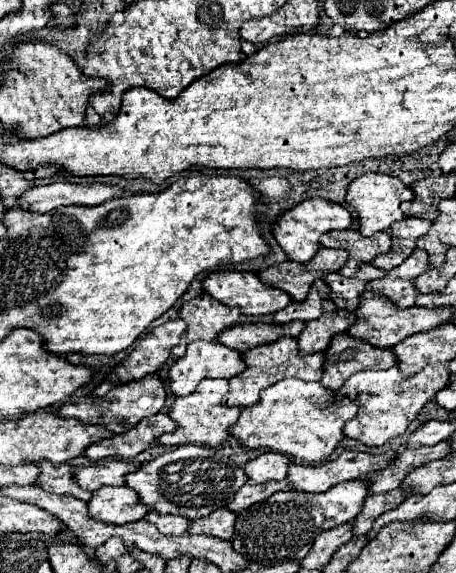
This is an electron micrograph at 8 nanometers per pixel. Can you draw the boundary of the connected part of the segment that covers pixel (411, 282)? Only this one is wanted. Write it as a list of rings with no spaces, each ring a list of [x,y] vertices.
[[[415,249],[407,257],[407,261],[399,265],[399,269],[391,269],[385,277],[369,281],[367,291],[385,295],[399,307],[413,307],[417,297],[421,295],[415,289],[415,277],[419,277],[419,273],[423,273],[427,267],[429,267],[429,261],[425,257],[425,251]]]

